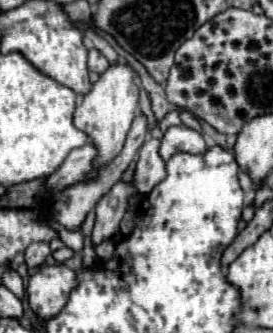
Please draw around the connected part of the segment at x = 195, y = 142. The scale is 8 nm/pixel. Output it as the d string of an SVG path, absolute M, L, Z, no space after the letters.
M171 126L163 138L159 154L163 160L169 160L175 152L189 152L189 154L205 154L209 148L201 136L201 132L187 128L187 126Z

